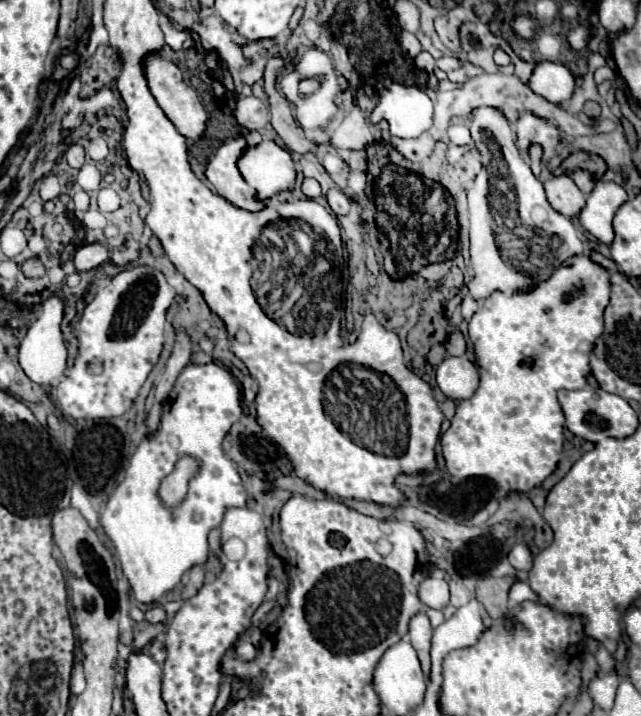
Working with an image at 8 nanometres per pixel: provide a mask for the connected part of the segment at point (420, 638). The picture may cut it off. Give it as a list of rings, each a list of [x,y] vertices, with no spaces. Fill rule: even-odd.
[[[418,613],[410,619],[410,643],[414,645],[414,649],[418,651],[420,663],[422,663],[422,671],[428,679],[428,671],[430,671],[430,639],[432,639],[432,627],[430,621],[424,613]]]

